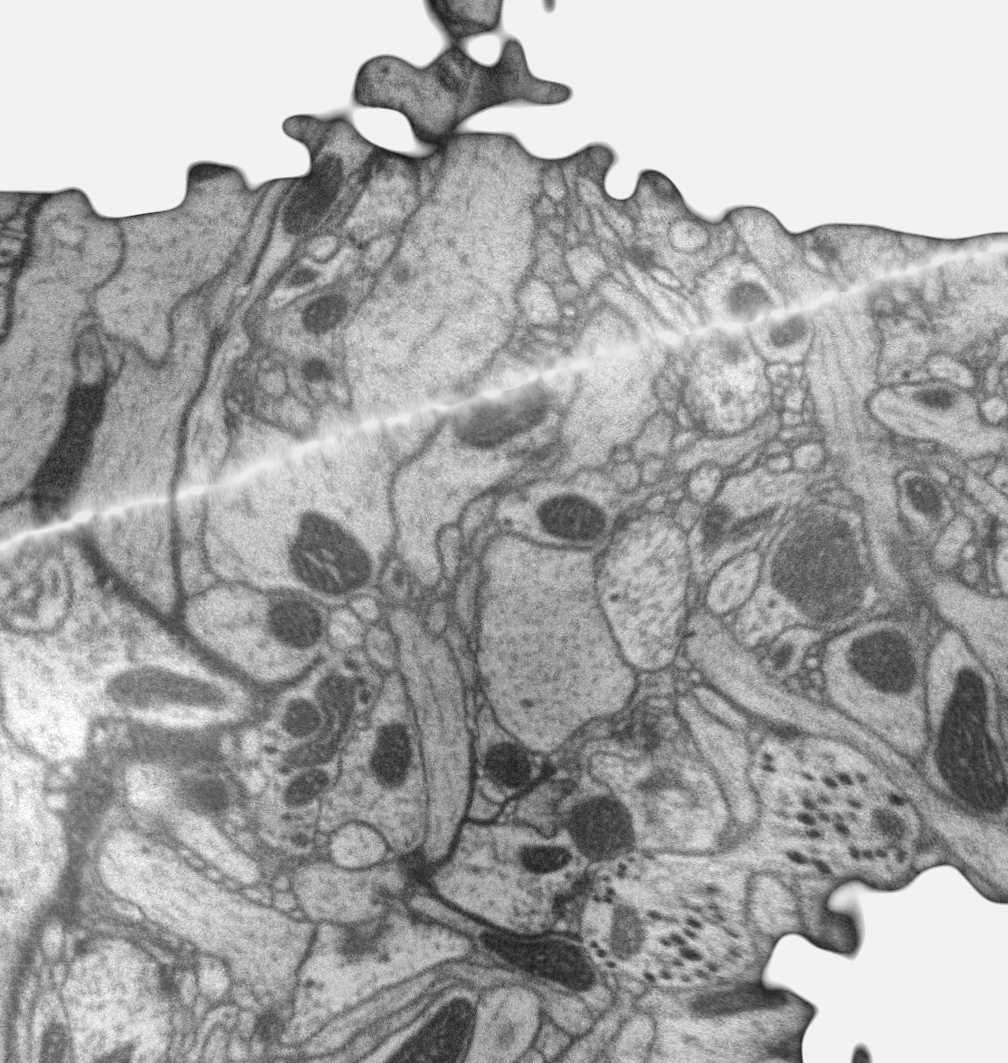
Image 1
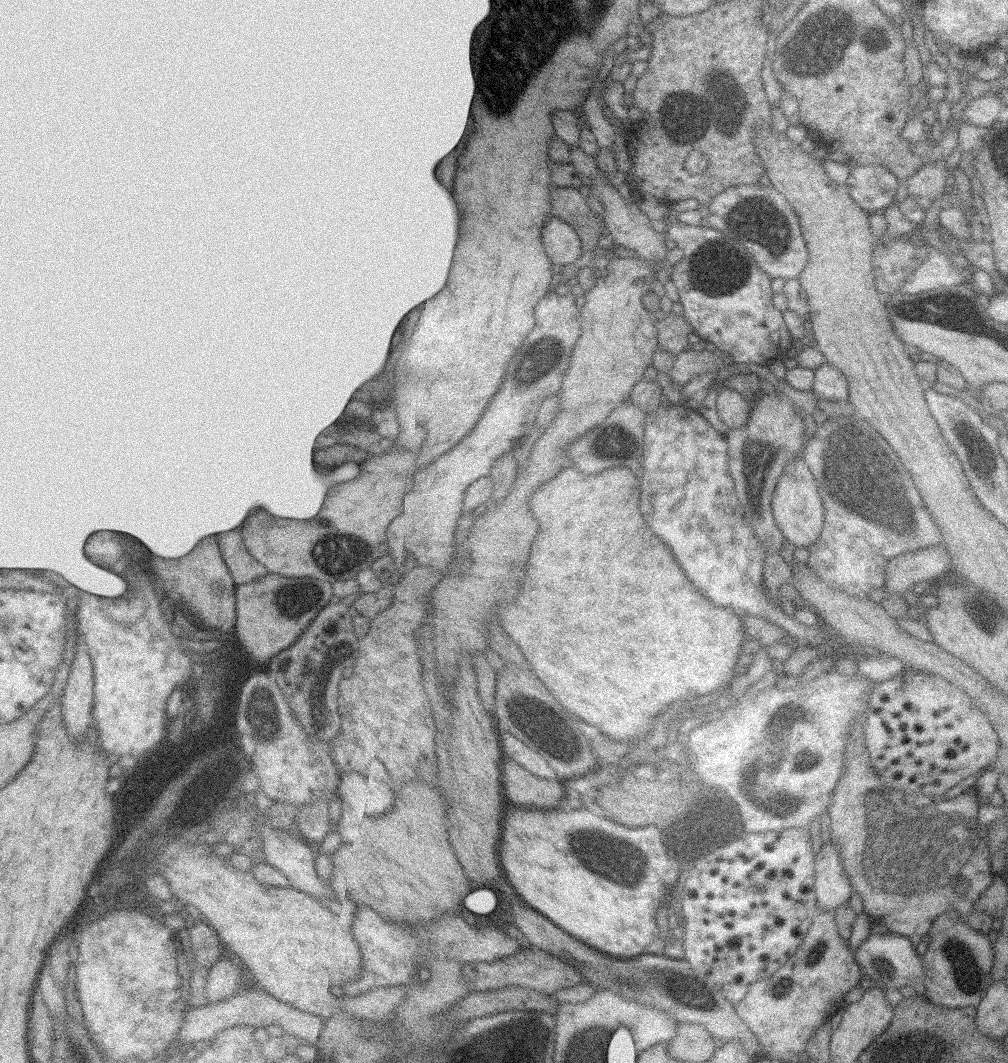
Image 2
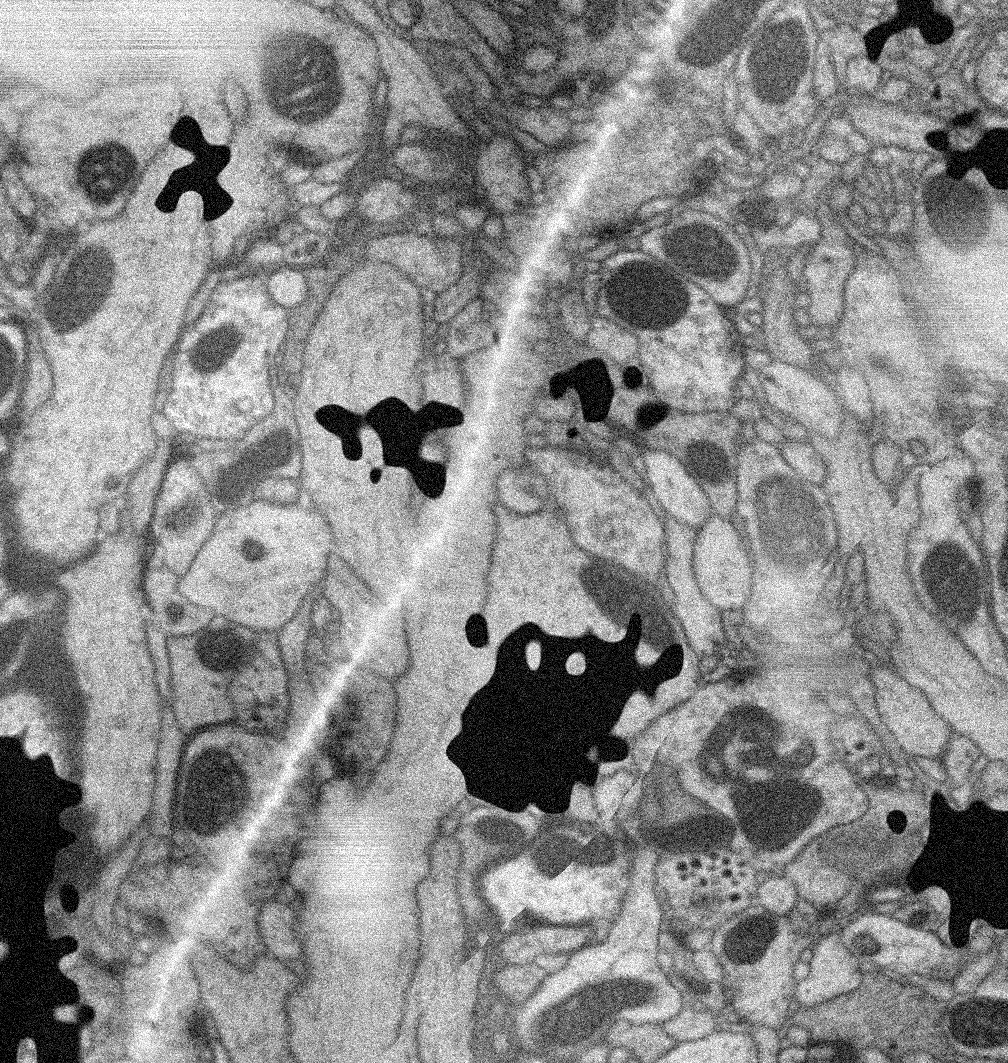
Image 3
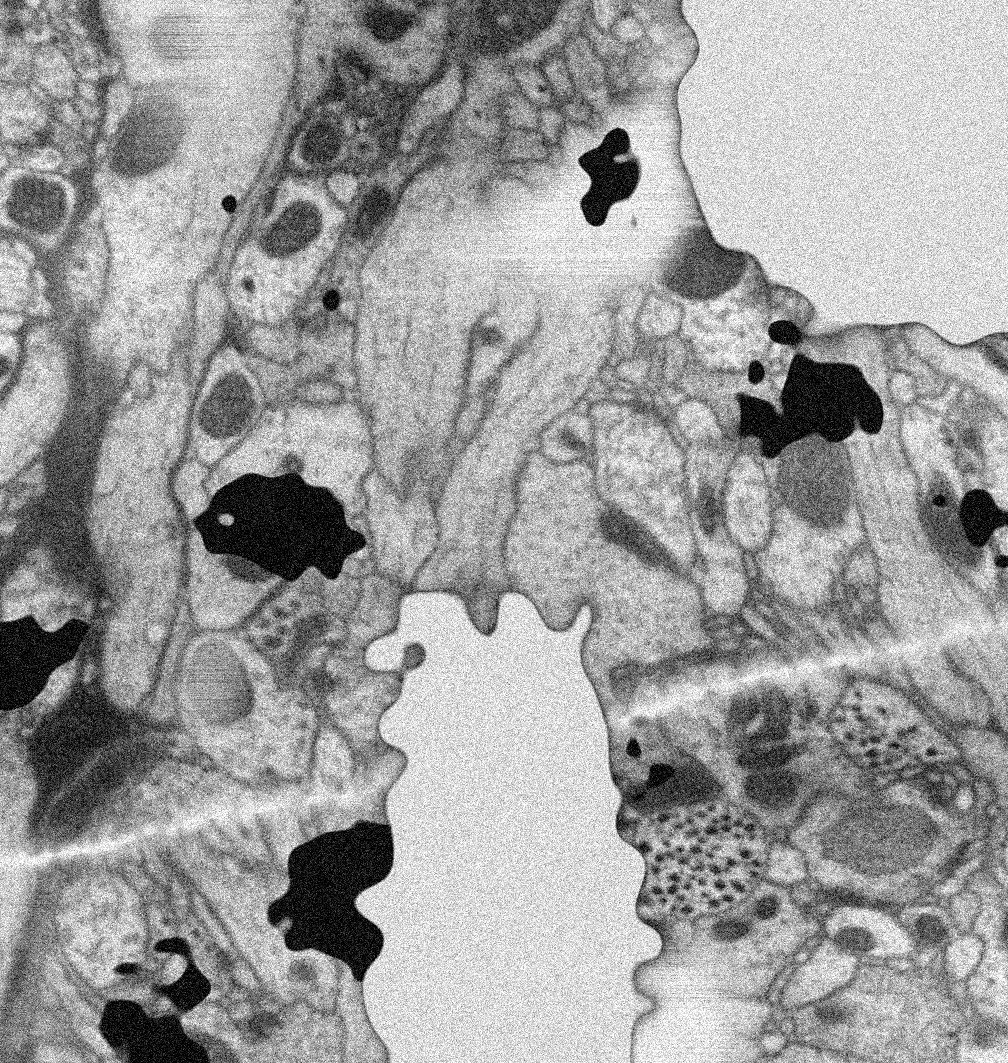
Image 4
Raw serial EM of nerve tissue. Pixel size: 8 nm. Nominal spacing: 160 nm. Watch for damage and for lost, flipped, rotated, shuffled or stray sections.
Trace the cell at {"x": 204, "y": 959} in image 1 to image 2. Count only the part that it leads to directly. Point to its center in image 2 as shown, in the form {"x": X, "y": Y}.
{"x": 224, "y": 981}

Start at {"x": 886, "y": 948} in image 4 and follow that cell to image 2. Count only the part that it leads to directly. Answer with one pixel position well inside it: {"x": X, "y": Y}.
{"x": 890, "y": 960}

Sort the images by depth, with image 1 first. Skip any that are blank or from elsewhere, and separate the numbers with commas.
1, 2, 4, 3

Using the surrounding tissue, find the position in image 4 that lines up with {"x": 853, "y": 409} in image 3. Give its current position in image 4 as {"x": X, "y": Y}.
{"x": 874, "y": 353}

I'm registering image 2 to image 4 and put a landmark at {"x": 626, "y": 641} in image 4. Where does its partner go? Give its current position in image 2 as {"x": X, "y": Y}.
{"x": 672, "y": 683}

